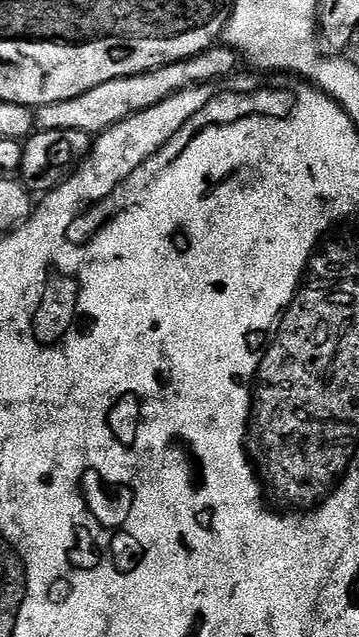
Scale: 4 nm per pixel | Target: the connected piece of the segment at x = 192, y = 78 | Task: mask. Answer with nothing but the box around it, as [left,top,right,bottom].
[34,45,240,137]

